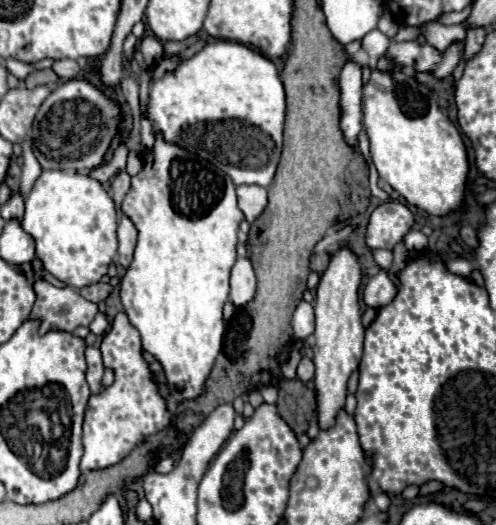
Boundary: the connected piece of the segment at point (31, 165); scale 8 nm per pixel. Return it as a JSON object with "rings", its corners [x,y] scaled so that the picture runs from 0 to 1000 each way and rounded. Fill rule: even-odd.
{"rings":[[[56,270],[44,274],[44,286],[48,286],[48,293],[44,293],[44,301],[48,301],[48,316],[44,316],[44,335],[40,335],[40,370],[52,373],[52,370],[65,362],[65,350],[69,350],[73,339],[81,335],[85,320],[81,320],[77,305],[69,301],[65,282],[60,282]]]}

